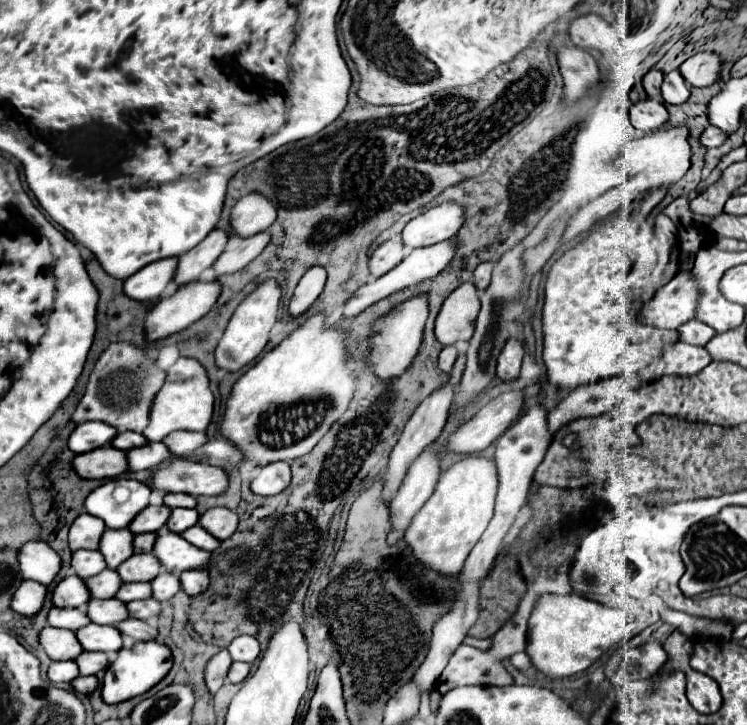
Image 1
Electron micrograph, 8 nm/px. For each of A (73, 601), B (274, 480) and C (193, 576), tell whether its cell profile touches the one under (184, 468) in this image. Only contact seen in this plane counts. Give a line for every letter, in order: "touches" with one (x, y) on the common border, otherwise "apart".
A: apart
B: apart
C: apart

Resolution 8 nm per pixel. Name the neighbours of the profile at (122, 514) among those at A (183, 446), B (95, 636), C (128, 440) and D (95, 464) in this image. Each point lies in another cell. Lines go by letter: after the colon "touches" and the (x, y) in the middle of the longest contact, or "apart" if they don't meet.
A: apart
B: apart
C: apart
D: touches (114, 478)

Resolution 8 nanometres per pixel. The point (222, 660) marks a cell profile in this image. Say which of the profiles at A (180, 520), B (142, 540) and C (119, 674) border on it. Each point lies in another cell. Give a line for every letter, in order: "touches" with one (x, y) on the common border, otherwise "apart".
A: apart
B: apart
C: apart

